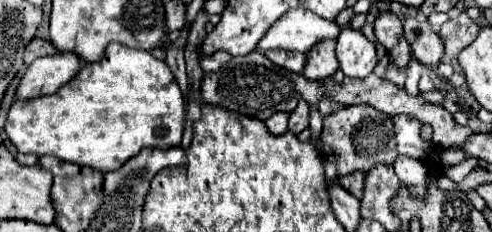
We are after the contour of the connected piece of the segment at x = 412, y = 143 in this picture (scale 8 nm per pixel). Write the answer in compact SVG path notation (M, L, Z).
M395 115L393 127L395 127L395 141L397 141L399 153L403 153L407 157L423 159L423 153L427 153L427 149L433 149L433 143L427 143L419 137L421 123L415 117Z

